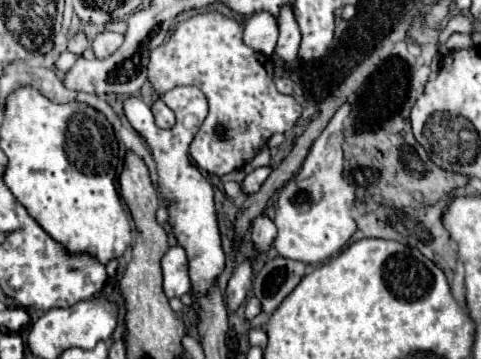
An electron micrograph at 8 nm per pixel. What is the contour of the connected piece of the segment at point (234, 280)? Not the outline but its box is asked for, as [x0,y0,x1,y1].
[225,260,253,310]

